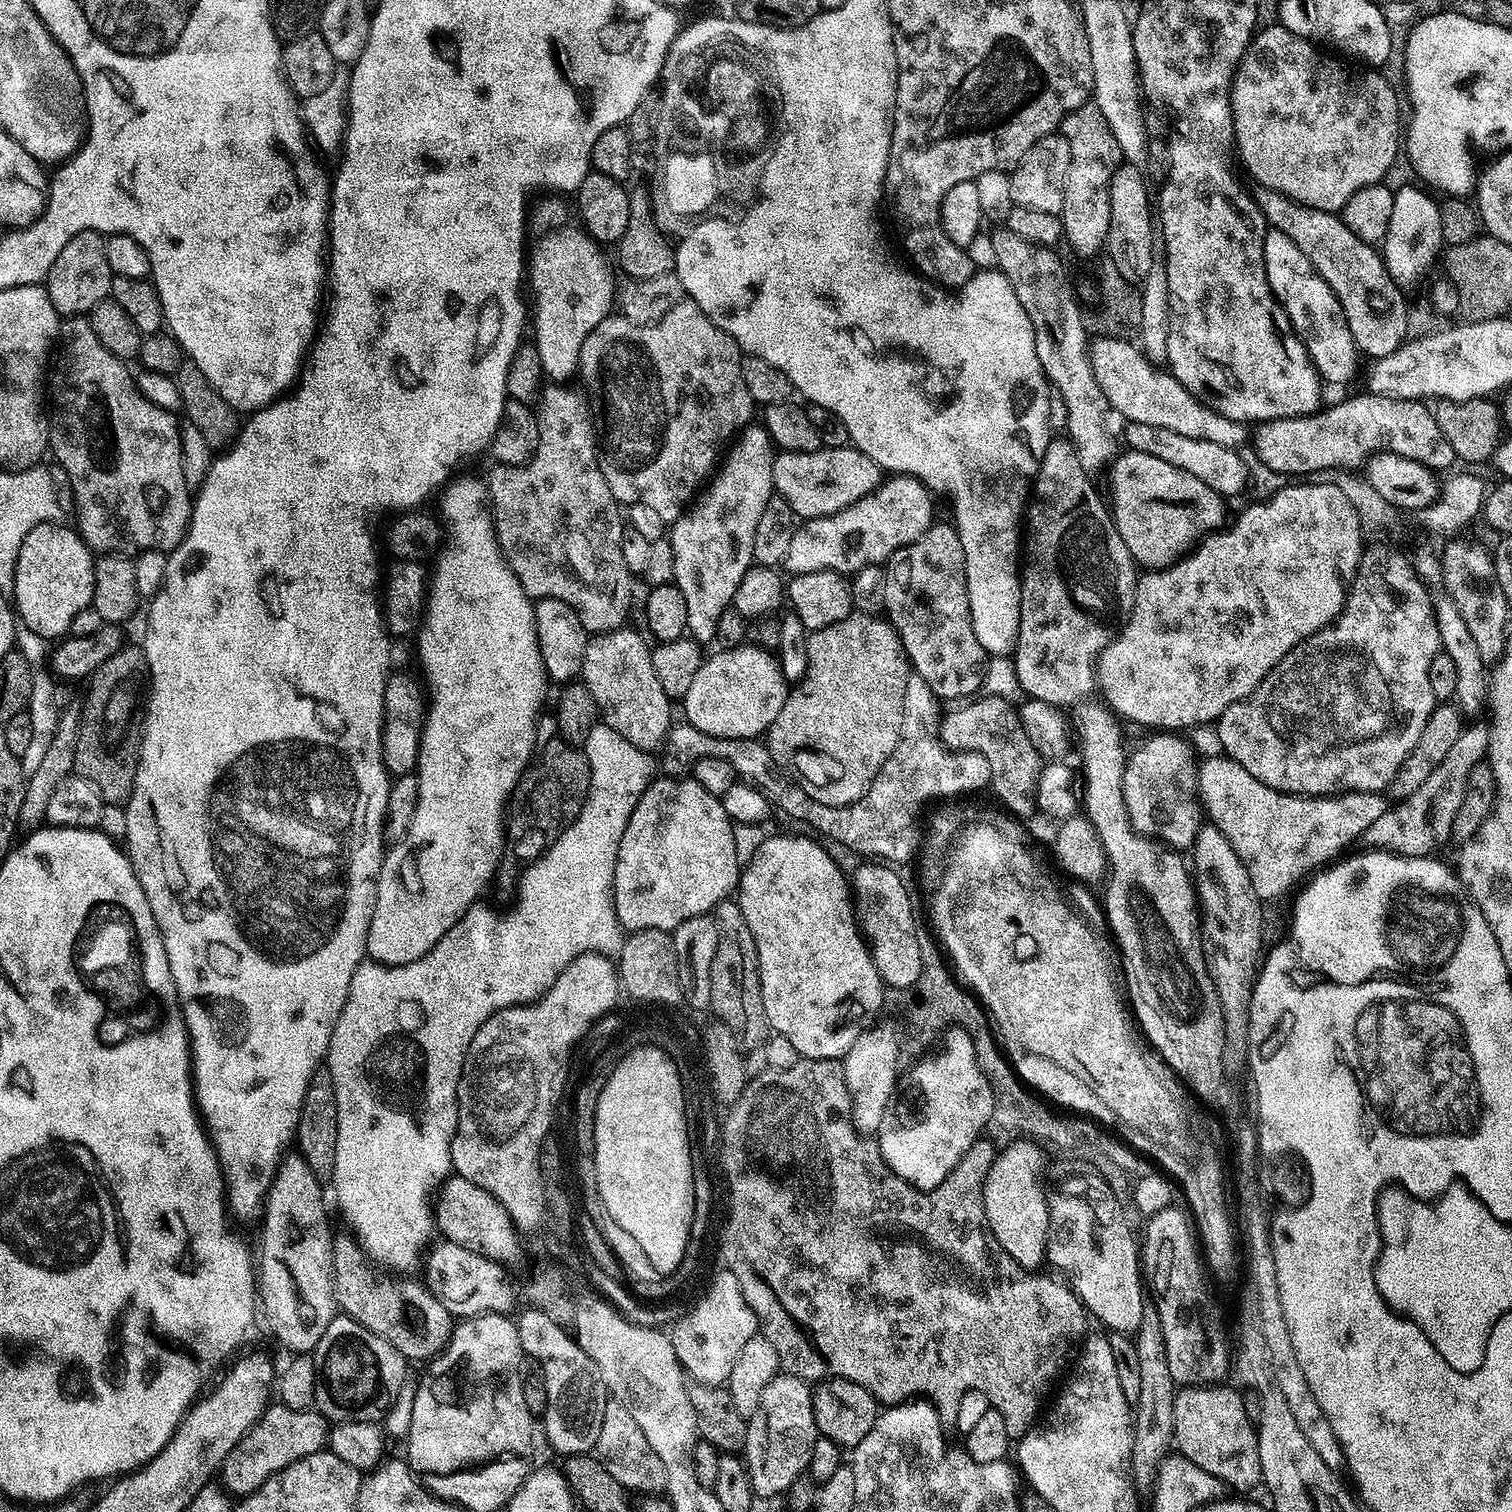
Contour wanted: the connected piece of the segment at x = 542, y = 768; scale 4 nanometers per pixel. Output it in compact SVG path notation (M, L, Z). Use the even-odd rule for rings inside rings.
M553 738L546 741L542 748L543 744L534 763L512 791L506 812L506 836L510 841L511 855L513 852L523 862L531 862L541 856L572 825L588 796L592 777L588 757L577 745Z

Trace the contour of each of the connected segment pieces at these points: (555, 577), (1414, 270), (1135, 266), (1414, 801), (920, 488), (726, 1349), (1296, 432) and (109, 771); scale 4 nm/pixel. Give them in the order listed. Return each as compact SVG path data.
M560 382L553 383L550 387L553 388L545 387L543 389L538 400L540 425L538 426L538 450L536 453L525 464L496 464L493 467L493 472L486 476L486 496L490 501L492 523L496 526L496 537L500 548L504 551L504 557L508 559L510 570L514 570L518 582L522 582L522 590L526 590L528 596L536 600L553 596L566 602L566 606L570 606L574 610L574 614L578 614L578 622L582 622L582 626L590 634L613 632L615 628L625 627L627 620L624 619L627 618L628 611L632 608L634 574L626 566L626 558L622 558L622 530L625 527L622 523L622 508L614 498L614 494L610 494L610 486L606 486L606 478L600 469L598 433L594 427L594 413L590 407L589 397L583 391L580 393L575 392L572 388L564 388L568 386Z
M1397 187L1395 189L1396 197L1394 198L1394 211L1390 217L1390 230L1386 230L1382 241L1384 264L1388 268L1388 273L1392 275L1393 280L1401 286L1414 283L1435 262L1436 255L1438 255L1438 260L1442 252L1442 222L1440 221L1439 203L1435 199L1432 201L1427 196L1429 193L1423 187L1420 188Z
M1124 162L1110 178L1110 226L1106 241L1107 259L1130 283L1139 285L1150 274L1150 250L1154 235L1154 202L1148 198L1145 173Z
M1485 725L1465 727L1434 772L1414 794L1391 805L1364 831L1361 843L1367 849L1394 852L1402 856L1426 856L1451 839L1454 817L1462 806L1470 770L1481 763L1488 750L1488 728Z
M903 474L893 475L885 479L870 495L863 496L858 502L838 510L833 516L813 516L805 519L797 527L794 538L790 538L790 547L786 549L783 567L789 568L789 573L792 574L818 570L855 574L868 565L883 565L899 548L908 547L932 527L932 499L933 493L920 480Z
M725 1275L716 1279L707 1300L677 1328L676 1341L672 1345L681 1369L695 1383L724 1386L730 1378L730 1370L734 1370L734 1358L738 1358L742 1346L757 1335L758 1321L742 1294L738 1278Z
M1363 394L1364 396L1356 396L1353 400L1344 400L1341 404L1336 404L1333 408L1325 407L1319 412L1314 412L1310 416L1291 416L1290 418L1282 418L1281 420L1261 420L1255 425L1254 431L1250 436L1250 445L1256 451L1256 456L1269 468L1272 472L1277 472L1280 476L1292 476L1288 478L1308 478L1311 472L1324 472L1327 468L1331 470L1352 470L1355 469L1356 452L1364 452L1363 454L1371 454L1374 452L1393 452L1402 458L1410 458L1414 462L1418 462L1422 466L1439 470L1439 468L1448 468L1451 464L1457 463L1456 455L1454 454L1454 446L1450 446L1450 442L1446 442L1445 436L1442 435L1442 430L1438 430L1438 422L1436 421L1436 413L1427 403L1419 400L1403 400L1402 398L1382 398L1381 396L1373 396L1371 394Z
M139 647L121 648L114 658L102 662L87 681L88 693L80 708L78 750L74 754L75 775L88 780L100 792L105 805L123 805L132 794L140 742L146 715L148 663Z

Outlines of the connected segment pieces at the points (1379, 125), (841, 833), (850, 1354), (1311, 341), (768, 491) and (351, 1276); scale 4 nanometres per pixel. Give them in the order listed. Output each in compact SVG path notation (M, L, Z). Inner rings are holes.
M1273 22L1267 26L1261 27L1259 31L1255 33L1252 37L1252 41L1248 43L1248 48L1242 54L1239 64L1236 66L1236 73L1232 78L1232 134L1234 137L1234 148L1238 153L1240 151L1240 160L1242 163L1248 167L1248 172L1253 176L1257 181L1255 182L1259 187L1269 188L1275 192L1281 192L1283 196L1289 196L1294 202L1298 202L1302 206L1310 206L1314 210L1322 210L1323 212L1335 212L1337 214L1343 213L1346 202L1350 202L1350 198L1354 198L1354 194L1358 194L1358 190L1362 190L1366 186L1371 184L1381 183L1385 179L1384 175L1392 168L1392 163L1396 160L1396 155L1401 155L1402 152L1402 120L1400 124L1400 104L1402 108L1402 100L1396 97L1396 92L1392 89L1392 84L1383 76L1383 71L1380 70L1364 70L1368 72L1351 72L1346 65L1343 64L1345 61L1343 59L1335 60L1332 56L1327 56L1313 41L1302 38L1298 34L1294 34L1289 28L1285 28L1283 24L1279 22Z
M909 675L898 746L894 746L890 758L886 758L882 770L878 770L866 794L858 798L858 802L841 808L814 802L814 798L806 795L799 783L791 779L788 781L783 771L774 770L767 743L759 739L739 740L702 734L702 730L687 722L676 722L669 728L662 745L664 768L669 777L680 778L702 758L723 758L725 762L730 762L730 766L734 766L737 777L743 783L753 784L790 819L804 819L813 828L813 833L821 832L834 843L841 844L852 852L861 852L864 855L861 857L901 866L911 856L912 860L921 847L922 828L921 825L920 828L916 825L916 819L920 816L920 807L927 800L936 802L941 798L960 798L964 796L963 792L987 789L992 783L990 762L986 762L982 754L974 751L959 752L944 744L940 738L941 719L940 697L934 694L934 690L930 690L930 686L926 686L921 676Z
M801 1058L794 1062L794 1066L790 1066L790 1070L769 1070L760 1076L751 1077L728 1114L731 1117L728 1121L728 1136L732 1136L732 1140L728 1140L728 1152L724 1152L724 1158L728 1160L728 1173L732 1177L732 1192L736 1192L736 1236L740 1236L744 1252L748 1252L748 1260L752 1260L752 1264L756 1264L756 1268L760 1268L760 1272L764 1272L764 1276L772 1280L772 1288L776 1288L776 1292L784 1296L784 1304L788 1304L788 1308L792 1308L792 1312L796 1312L796 1316L800 1316L800 1320L804 1320L804 1324L808 1324L812 1332L816 1332L820 1348L824 1348L824 1352L828 1352L828 1360L832 1360L832 1364L840 1368L840 1375L848 1372L848 1379L856 1376L856 1384L884 1406L902 1404L913 1398L927 1400L936 1407L941 1424L948 1430L955 1429L958 1402L962 1402L962 1394L966 1394L966 1390L971 1388L982 1390L989 1405L999 1408L1000 1413L1008 1419L1009 1437L1019 1438L1027 1434L1037 1423L1045 1407L1044 1399L1047 1398L1052 1383L1059 1378L1072 1347L1074 1352L1089 1331L1090 1316L1084 1303L1067 1283L1059 1284L1048 1276L1030 1274L1029 1269L1010 1258L1006 1250L1002 1250L1002 1246L988 1229L988 1219L984 1213L984 1179L996 1160L997 1145L992 1145L987 1138L975 1140L972 1149L959 1160L954 1170L950 1170L947 1178L928 1192L907 1184L882 1159L879 1143L860 1135L852 1125L852 1099L840 1060Z
M1268 228L1265 231L1262 254L1272 293L1284 307L1292 329L1300 335L1300 341L1306 346L1308 357L1320 373L1321 381L1328 383L1329 380L1332 384L1350 383L1356 376L1356 367L1362 361L1362 356L1354 342L1354 334L1350 334L1350 326L1346 326L1346 314L1342 314L1342 306L1334 290L1326 286L1306 254L1302 254L1302 250L1298 250L1298 246L1294 246L1294 242L1290 242L1290 238L1282 234L1282 230Z
M749 423L735 437L718 471L691 507L670 525L674 582L682 590L682 598L686 598L687 635L693 640L715 641L718 618L731 605L742 574L754 563L754 530L758 530L758 517L774 495L773 459L774 445L767 430L759 423Z
M349 1235L335 1237L332 1246L332 1277L336 1283L336 1307L341 1313L366 1326L366 1330L374 1330L394 1350L404 1355L405 1361L431 1361L440 1355L442 1342L452 1337L454 1318L442 1306L436 1293L423 1283L415 1284L408 1278L396 1278L393 1284L384 1284L376 1288L376 1276L372 1267L363 1255L362 1249L355 1239Z

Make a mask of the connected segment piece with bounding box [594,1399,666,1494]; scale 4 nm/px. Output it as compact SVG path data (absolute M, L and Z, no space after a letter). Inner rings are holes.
M609 1399L604 1408L602 1430L598 1430L594 1455L602 1462L602 1466L606 1466L606 1470L610 1470L610 1474L614 1474L614 1478L618 1478L620 1485L629 1493L663 1493L666 1489L666 1470L658 1459L658 1454L654 1454L646 1434L642 1434L638 1422L634 1422L630 1410L626 1410L626 1406L622 1406L618 1400Z

